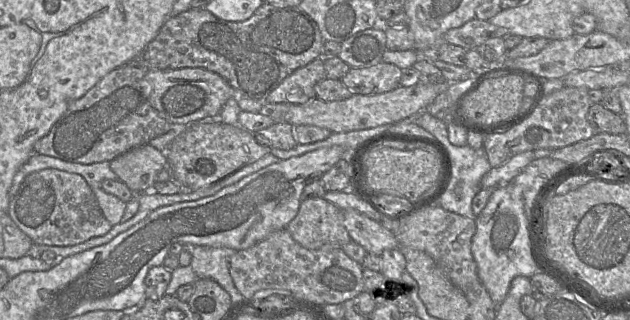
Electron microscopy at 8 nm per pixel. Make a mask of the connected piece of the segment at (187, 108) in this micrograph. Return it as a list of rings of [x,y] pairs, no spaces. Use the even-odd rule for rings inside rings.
[[[203,68],[149,69],[146,80],[151,85],[150,104],[160,116],[172,124],[188,124],[217,118],[225,103],[235,97],[234,89],[223,77]]]

